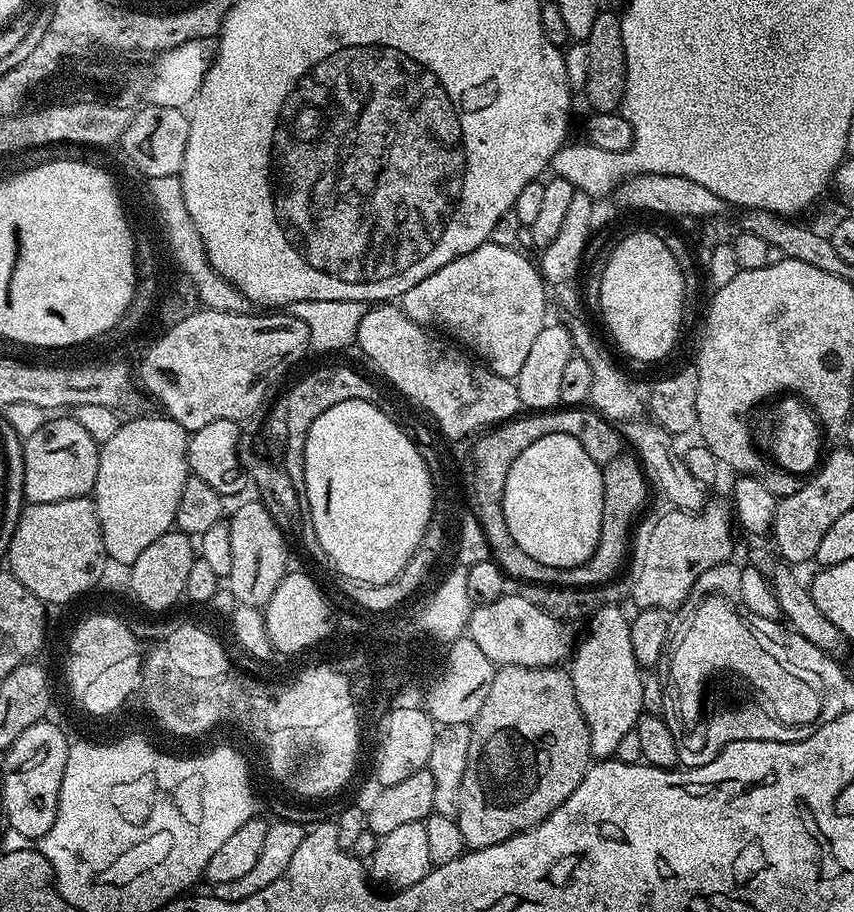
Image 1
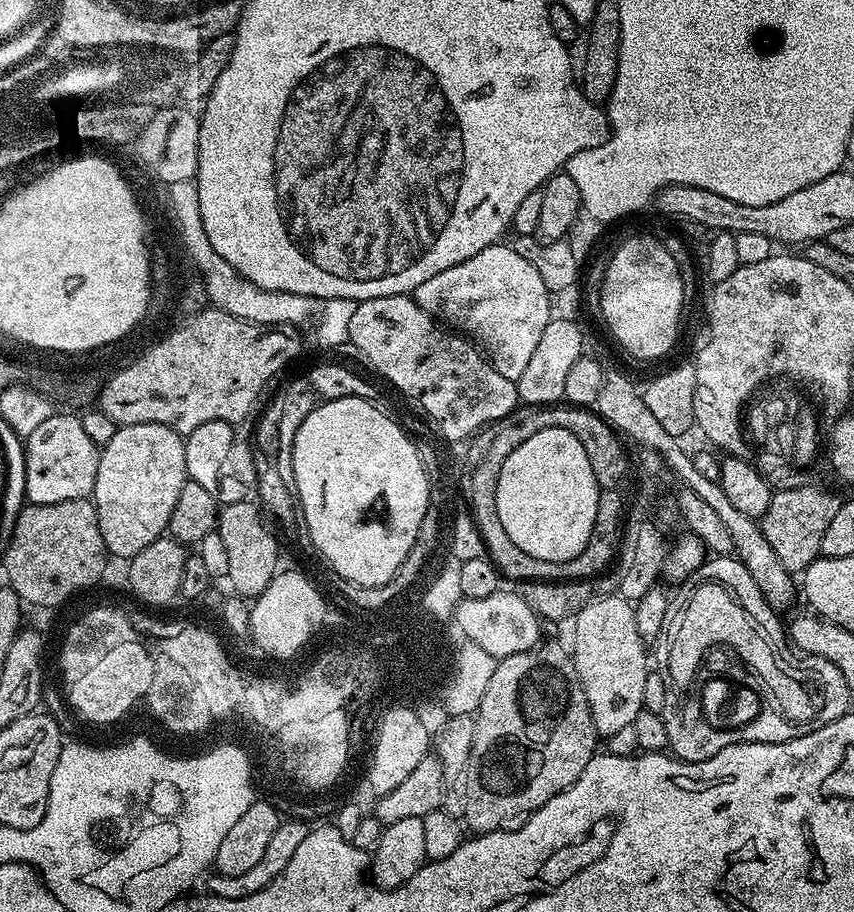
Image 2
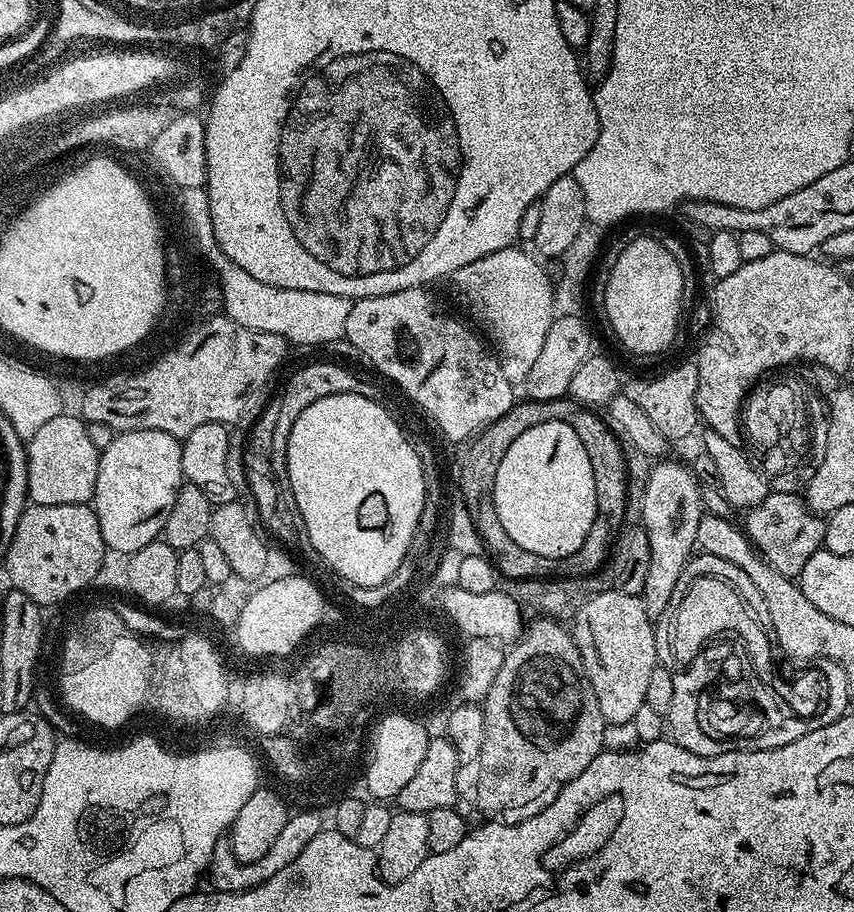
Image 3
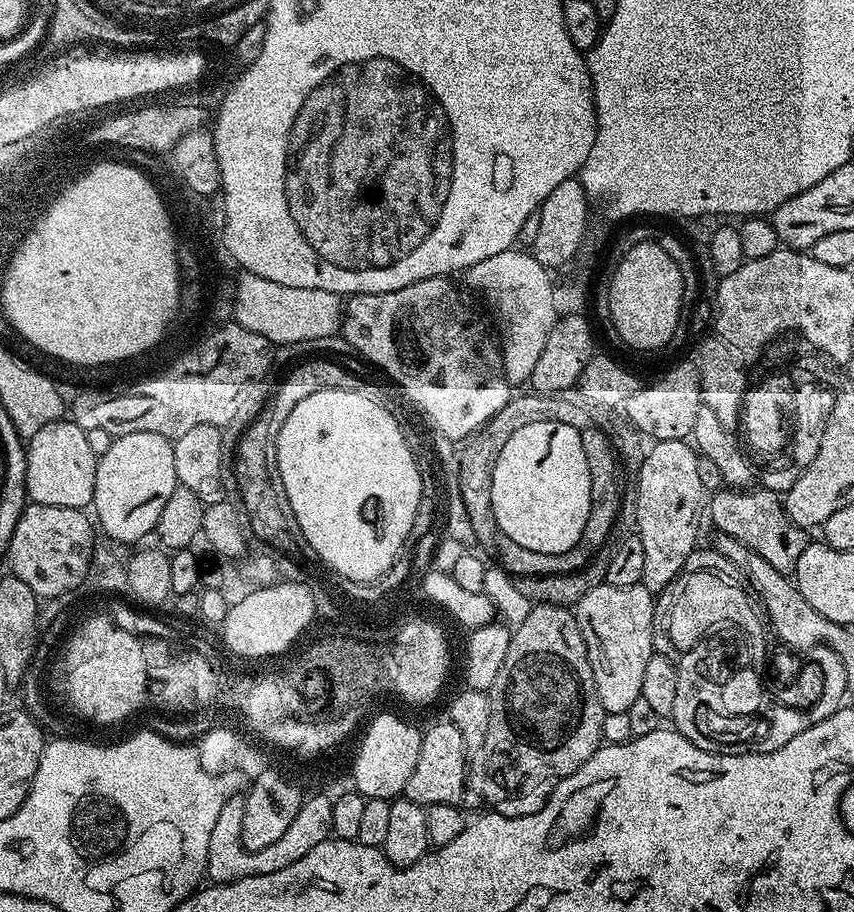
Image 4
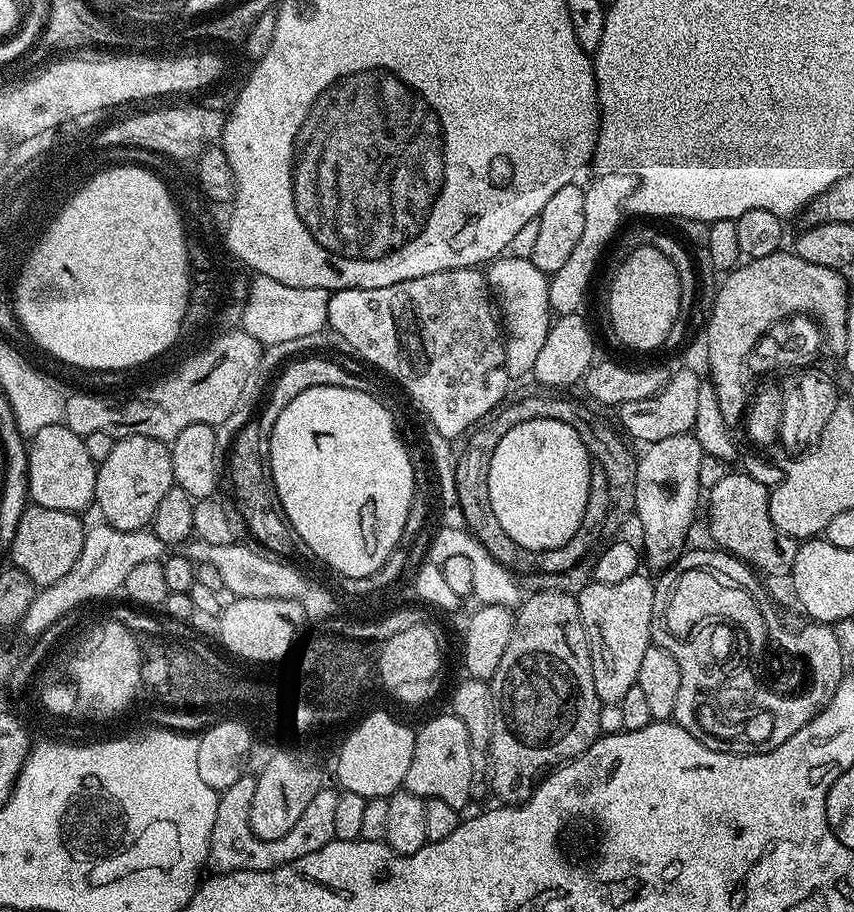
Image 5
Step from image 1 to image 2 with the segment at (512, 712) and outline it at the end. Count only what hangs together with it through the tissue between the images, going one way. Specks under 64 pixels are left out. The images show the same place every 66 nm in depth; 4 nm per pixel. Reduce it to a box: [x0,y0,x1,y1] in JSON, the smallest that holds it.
[462,642,598,834]

